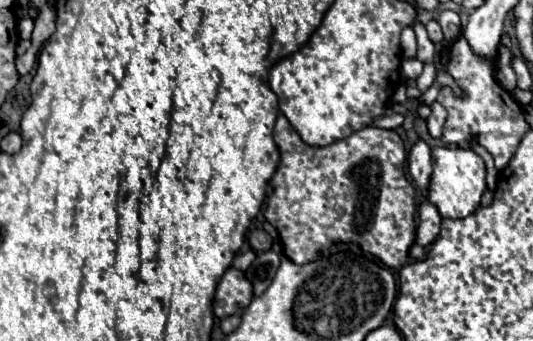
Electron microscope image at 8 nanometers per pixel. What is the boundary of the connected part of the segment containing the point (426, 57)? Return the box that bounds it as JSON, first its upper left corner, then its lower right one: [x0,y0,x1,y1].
[412,21,436,63]

